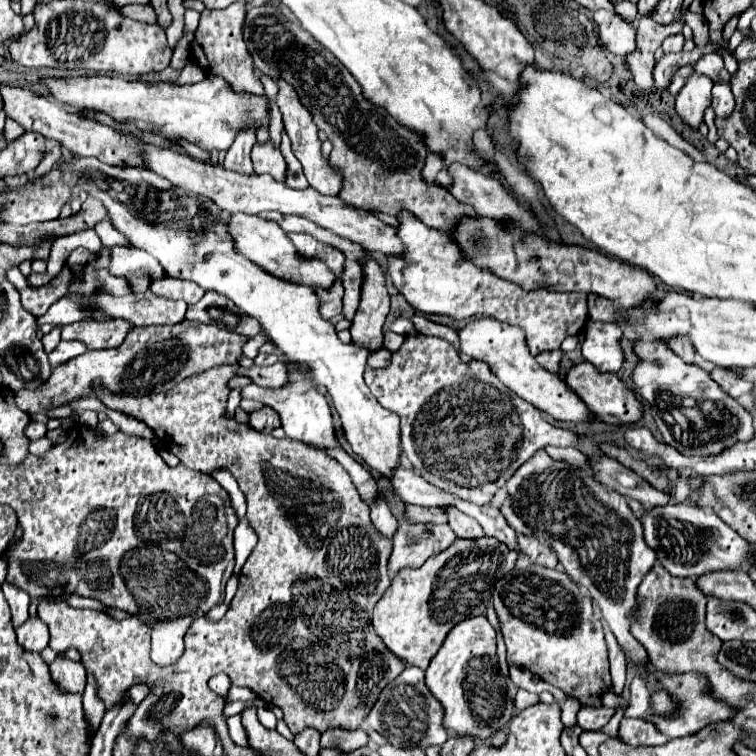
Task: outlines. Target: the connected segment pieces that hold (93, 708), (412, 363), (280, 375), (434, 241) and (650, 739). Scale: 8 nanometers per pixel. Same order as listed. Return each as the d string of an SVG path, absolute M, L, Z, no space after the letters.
M88 675L88 685L86 685L86 691L82 695L82 703L84 703L84 717L88 721L88 729L92 729L92 733L98 731L98 725L104 717L104 705L102 701L96 699L96 693L94 693L94 685L92 685L92 677Z
M422 333L408 335L402 347L392 353L390 365L384 369L366 369L364 381L378 403L400 417L402 451L414 471L430 485L476 505L488 505L494 493L504 487L516 469L524 465L524 461L528 461L538 449L548 445L576 447L580 443L580 437L572 429L546 423L534 405L528 405L528 401L502 385L484 363L462 363L456 349L440 337Z
M278 361L270 367L250 367L250 369L240 369L238 375L248 375L256 385L268 387L268 389L280 389L280 385L286 385L290 381L290 373L286 369L284 361Z
M398 213L398 237L402 245L406 247L404 257L388 257L386 259L386 273L392 279L394 287L406 297L406 301L416 309L424 313L442 313L450 315L454 319L466 319L472 315L488 315L494 317L502 323L516 325L524 329L526 333L526 345L532 355L538 355L540 351L546 349L560 349L560 343L568 335L578 335L584 325L586 325L586 295L584 293L552 293L546 289L534 289L534 291L524 291L516 283L504 281L496 275L492 275L488 269L478 269L474 267L468 259L460 255L460 249L456 243L450 239L448 233L436 231L432 227L424 227L416 217L410 213Z
M624 717L620 721L618 737L630 745L664 745L662 733L646 719L630 719Z

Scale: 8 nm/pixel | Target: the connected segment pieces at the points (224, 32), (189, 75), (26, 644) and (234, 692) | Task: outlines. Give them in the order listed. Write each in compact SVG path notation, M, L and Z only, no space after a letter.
M236 1L230 7L220 9L220 11L204 9L202 17L200 17L200 27L198 27L194 43L192 43L192 57L208 75L222 75L228 81L228 85L232 85L232 89L262 95L264 93L262 85L260 85L258 77L254 75L254 63L250 59L248 49L242 39L244 15L246 15L244 1Z
M189 62L180 73L180 79L175 83L178 85L194 84L202 81L204 77L206 77L205 72L196 63Z
M28 619L16 629L16 637L20 647L30 653L42 653L48 647L48 627L40 619Z
M232 687L228 693L230 701L254 701L256 695L248 687Z

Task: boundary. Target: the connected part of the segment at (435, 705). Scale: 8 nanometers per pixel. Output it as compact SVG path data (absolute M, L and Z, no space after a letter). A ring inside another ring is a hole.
M410 665L388 687L384 687L372 711L368 713L366 723L382 737L386 737L394 747L426 749L430 745L444 745L444 741L448 739L448 733L442 725L442 717L444 709L440 709L440 701L436 701L436 697L432 697L430 689L426 687L424 671L420 667Z

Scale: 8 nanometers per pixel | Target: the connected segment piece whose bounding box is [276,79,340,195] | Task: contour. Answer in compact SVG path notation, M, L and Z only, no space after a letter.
M278 79L278 95L276 95L276 105L282 113L284 119L284 129L292 141L292 151L296 153L296 159L302 163L304 167L304 175L310 183L312 189L316 191L324 191L326 195L338 195L340 191L340 175L328 165L328 161L322 157L320 153L320 139L318 139L318 127L312 123L312 117L308 113L308 109L300 103L300 99L296 97L296 91L286 85L286 81Z

